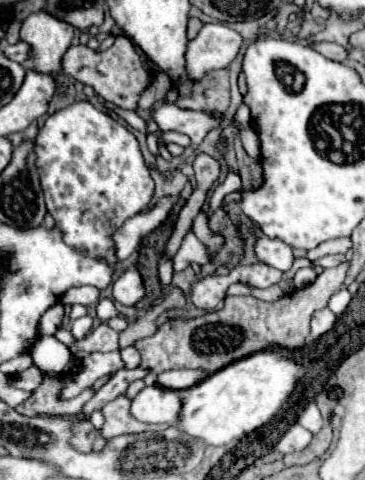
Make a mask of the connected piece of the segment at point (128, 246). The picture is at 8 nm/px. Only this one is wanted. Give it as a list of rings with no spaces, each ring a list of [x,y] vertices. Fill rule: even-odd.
[[[161,197],[153,209],[145,213],[137,213],[135,217],[127,219],[121,229],[115,231],[113,239],[115,239],[119,263],[123,263],[141,245],[141,241],[167,219],[173,203],[175,203],[173,197]]]

